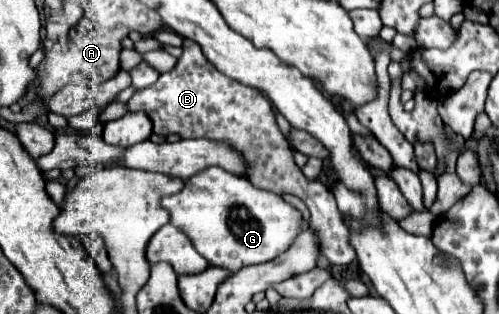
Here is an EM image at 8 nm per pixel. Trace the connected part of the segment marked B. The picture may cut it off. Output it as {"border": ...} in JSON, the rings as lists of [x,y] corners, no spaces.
{"border":[[[183,39],[183,55],[177,59],[177,65],[167,71],[161,73],[157,83],[153,83],[151,87],[137,91],[127,103],[129,111],[145,111],[153,123],[153,133],[167,137],[169,133],[177,133],[181,139],[211,139],[211,141],[223,141],[227,143],[231,149],[235,149],[243,161],[245,161],[245,177],[259,189],[277,193],[277,195],[295,195],[301,201],[305,201],[307,209],[309,209],[309,229],[315,233],[317,243],[319,243],[319,253],[321,257],[329,259],[331,265],[337,267],[345,267],[349,263],[355,261],[355,251],[353,245],[349,243],[349,229],[343,223],[343,217],[339,215],[337,203],[333,199],[333,193],[327,185],[323,185],[319,179],[305,179],[303,171],[299,169],[299,165],[293,161],[293,151],[289,147],[289,143],[285,141],[283,133],[279,131],[275,117],[273,117],[273,107],[271,101],[265,99],[261,95],[261,91],[247,87],[235,79],[229,79],[227,75],[219,73],[201,53],[201,47],[191,41],[191,39]]]}

